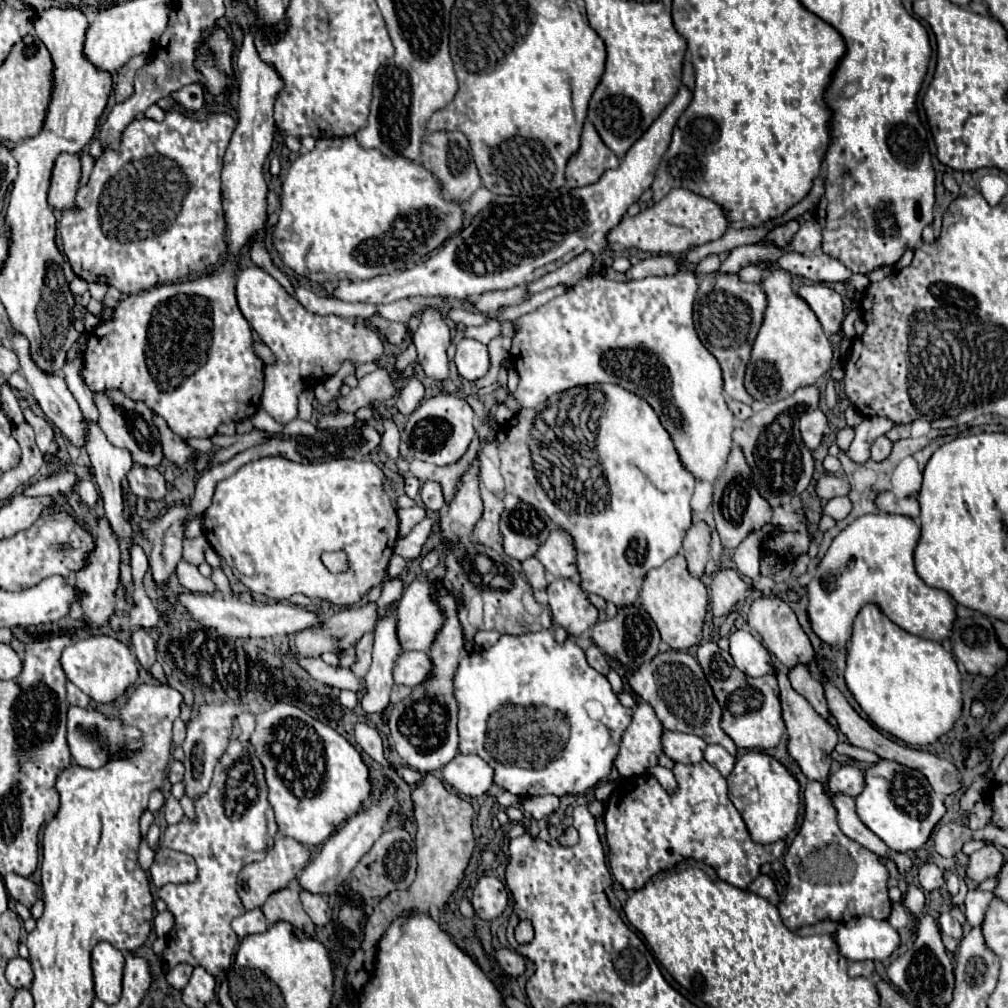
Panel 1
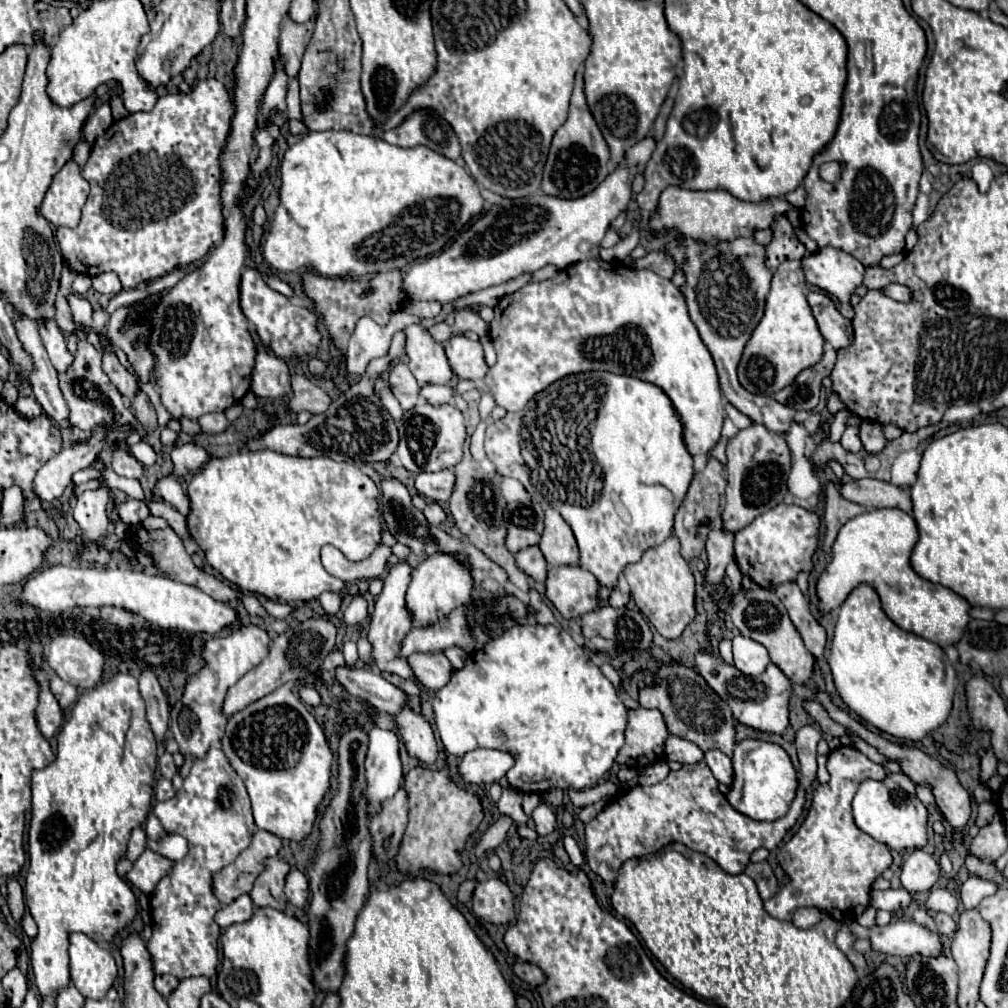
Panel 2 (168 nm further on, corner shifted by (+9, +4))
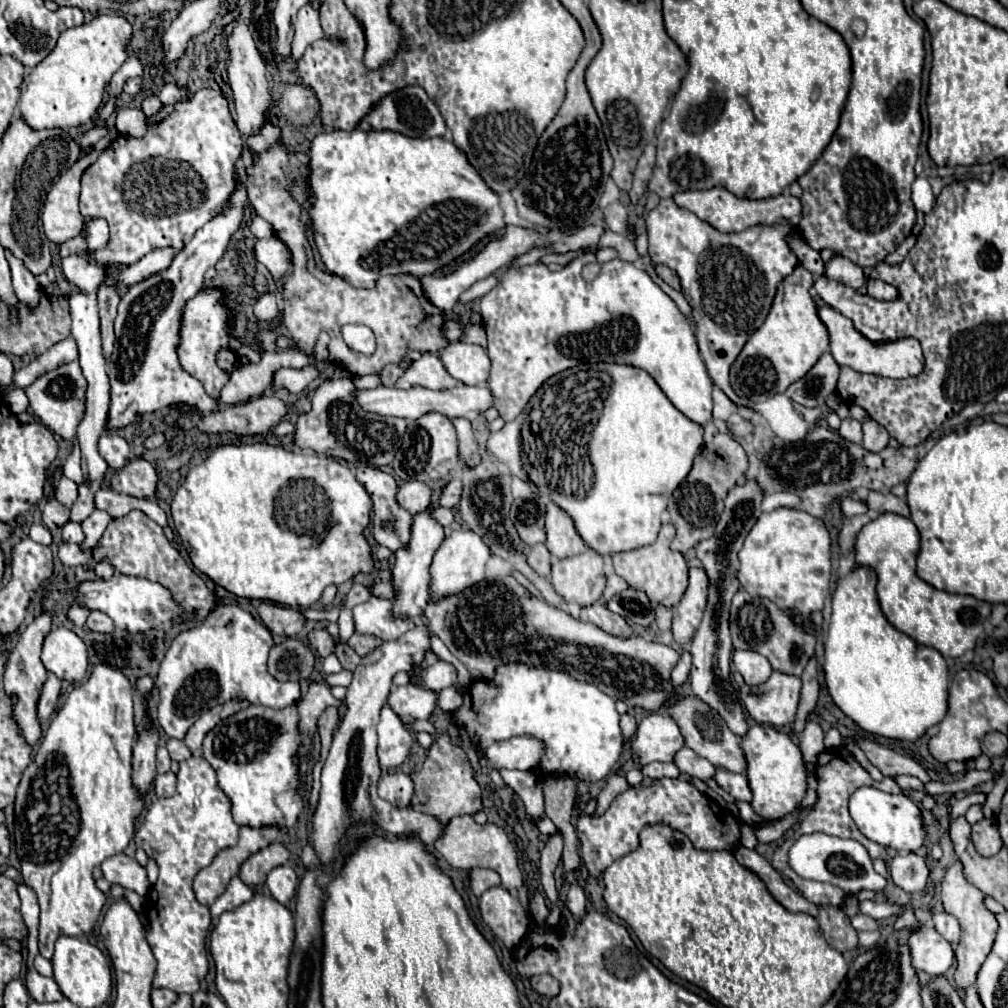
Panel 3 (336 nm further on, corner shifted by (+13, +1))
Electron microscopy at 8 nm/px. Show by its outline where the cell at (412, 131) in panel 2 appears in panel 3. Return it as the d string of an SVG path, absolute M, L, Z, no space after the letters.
M406 86L390 96L386 96L378 108L374 108L374 112L370 112L370 116L362 118L360 124L362 130L390 130L390 132L398 132L410 138L436 138L436 136L444 136L446 134L446 122L440 114L440 110L436 108L436 104L428 98L428 94L424 92L424 88L420 86Z

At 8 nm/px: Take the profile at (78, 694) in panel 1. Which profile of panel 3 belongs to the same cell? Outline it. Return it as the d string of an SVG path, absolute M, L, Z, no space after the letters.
M48 672L48 680L42 686L42 696L38 702L38 718L40 722L50 720L50 716L58 708L58 698L60 698L60 680Z

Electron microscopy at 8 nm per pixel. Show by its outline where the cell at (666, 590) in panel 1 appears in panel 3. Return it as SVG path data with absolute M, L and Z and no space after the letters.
M664 524L656 542L650 546L642 546L630 552L620 552L612 556L614 562L614 570L618 576L622 576L630 588L644 592L652 604L660 604L660 606L676 606L680 602L680 598L684 596L686 588L688 588L688 568L686 562L682 558L680 552L672 552L670 550L670 542L674 540L674 526L672 524Z

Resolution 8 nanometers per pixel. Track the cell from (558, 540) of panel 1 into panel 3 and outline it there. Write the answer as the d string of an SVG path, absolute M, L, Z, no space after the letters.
M548 504L546 512L546 548L556 558L578 556L586 550L586 544L574 532L574 522L556 504Z

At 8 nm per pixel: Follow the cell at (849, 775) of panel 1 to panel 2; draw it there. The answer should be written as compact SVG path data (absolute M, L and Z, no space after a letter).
M838 747L828 753L830 781L816 787L808 817L800 825L798 833L784 845L778 847L778 861L790 883L784 885L770 901L766 911L776 917L790 921L798 907L818 907L836 921L856 919L870 905L870 891L876 877L892 865L890 849L860 831L854 825L850 811L852 797L864 779L886 779L886 769L872 763L854 747Z

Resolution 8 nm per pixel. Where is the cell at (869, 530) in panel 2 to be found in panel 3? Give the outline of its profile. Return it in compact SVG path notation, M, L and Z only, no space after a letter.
M880 514L876 520L862 526L856 536L854 554L858 566L876 570L876 594L886 620L900 632L914 638L918 644L938 650L944 658L958 658L974 648L978 636L984 632L990 604L972 596L950 594L936 590L916 576L916 554L920 548L920 534L910 518L900 514Z

